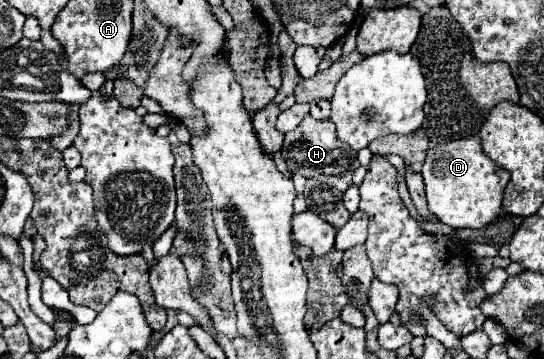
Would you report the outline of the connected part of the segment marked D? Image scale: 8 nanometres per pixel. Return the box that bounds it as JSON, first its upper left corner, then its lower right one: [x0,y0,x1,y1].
[421,135,511,229]

